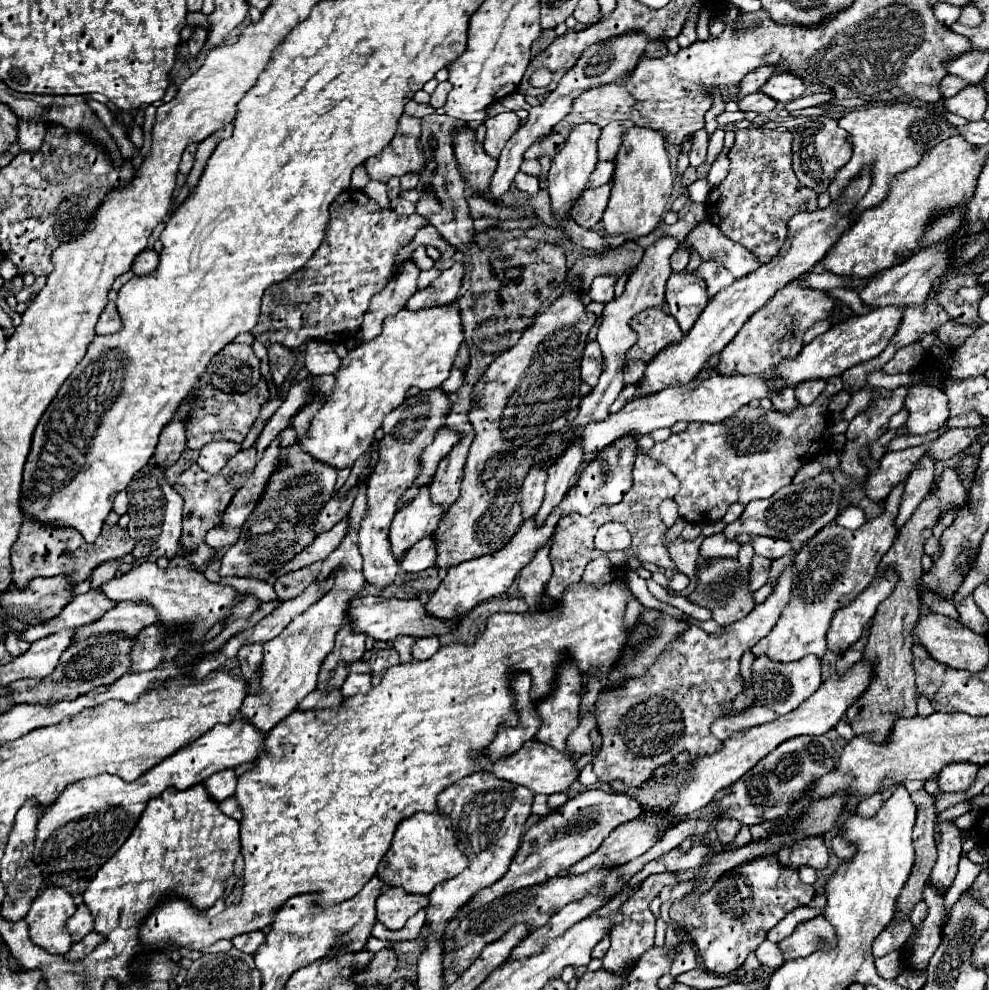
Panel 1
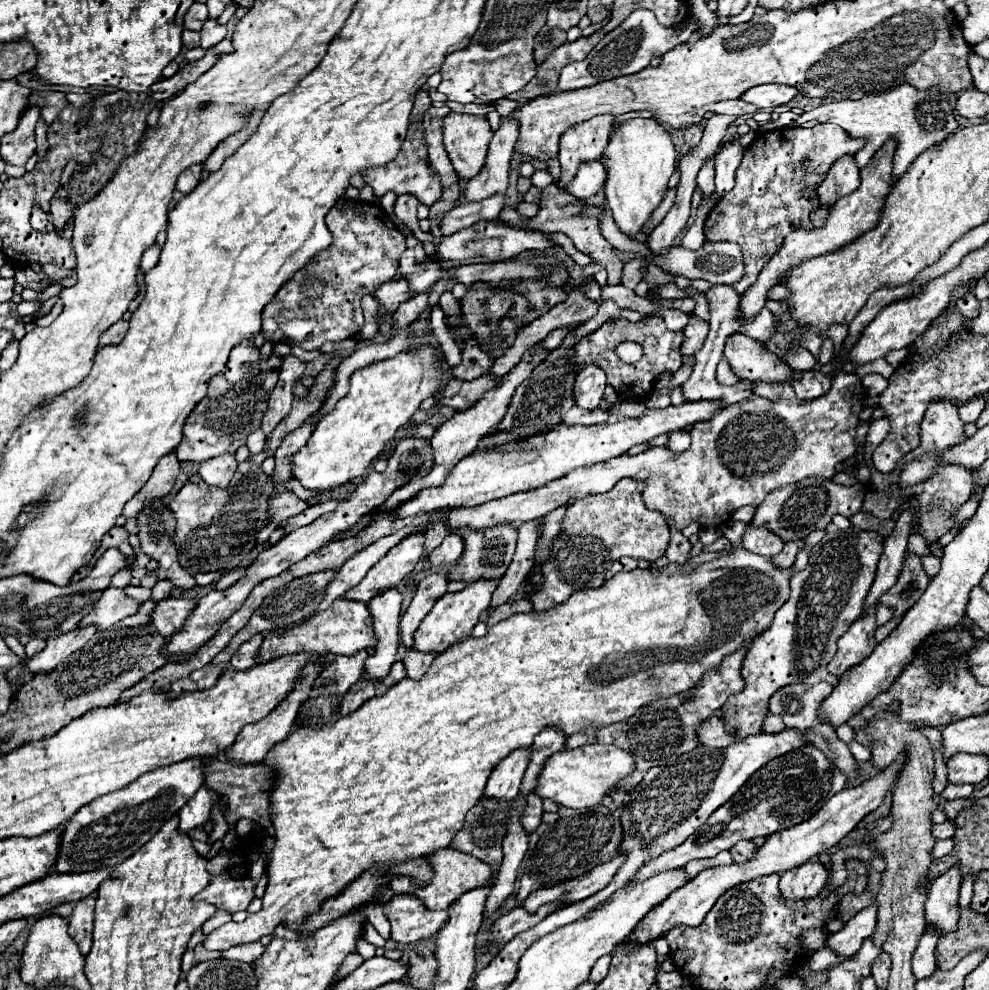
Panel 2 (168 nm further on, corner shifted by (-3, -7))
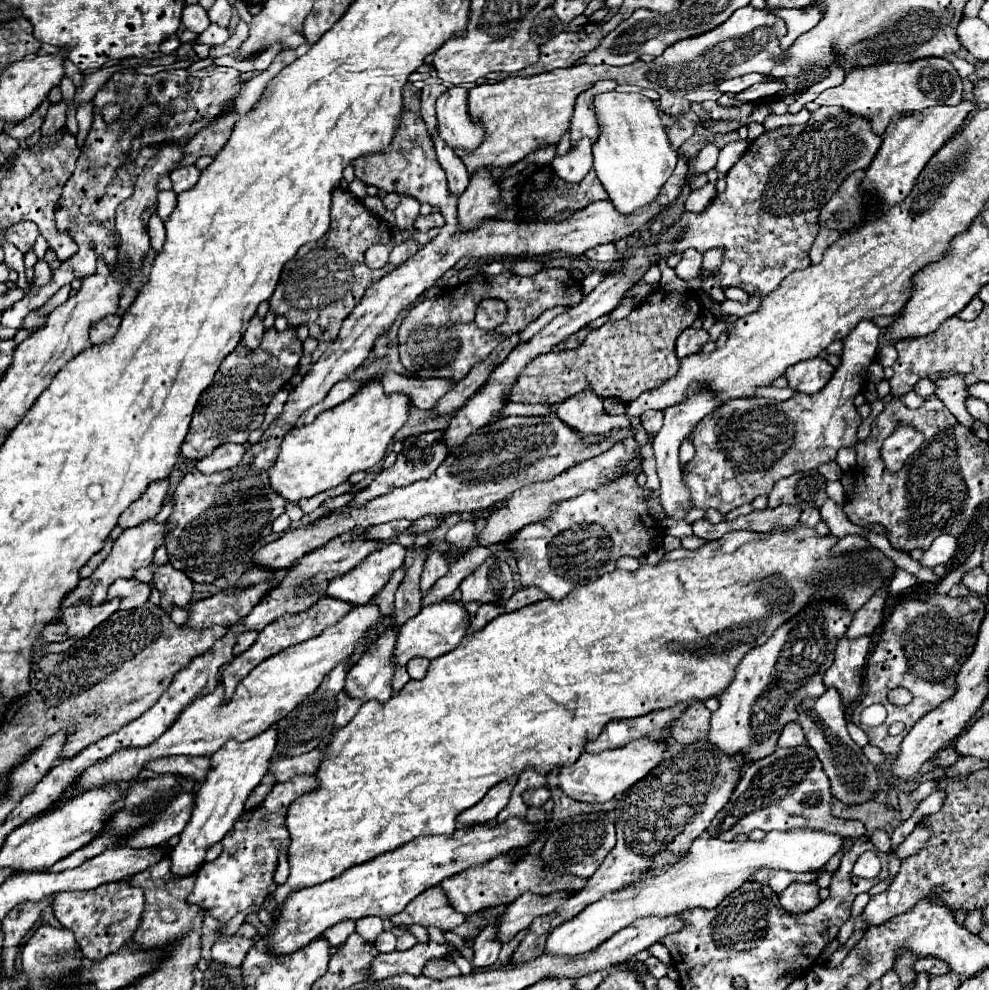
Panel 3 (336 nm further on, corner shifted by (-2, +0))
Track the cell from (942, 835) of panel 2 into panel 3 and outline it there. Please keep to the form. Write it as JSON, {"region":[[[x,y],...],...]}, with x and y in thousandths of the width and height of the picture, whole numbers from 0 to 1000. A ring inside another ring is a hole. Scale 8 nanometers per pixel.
{"region":[[[927,833],[927,835],[923,837],[923,841],[907,856],[907,860],[905,860],[907,866],[909,866],[909,868],[915,868],[915,866],[927,862],[927,860],[937,852],[937,845],[941,845],[941,839],[939,839],[937,835]]]}

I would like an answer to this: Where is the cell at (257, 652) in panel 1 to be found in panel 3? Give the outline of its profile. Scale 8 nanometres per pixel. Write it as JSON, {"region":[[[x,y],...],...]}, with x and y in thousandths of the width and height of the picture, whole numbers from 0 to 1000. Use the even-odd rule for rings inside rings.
{"region":[[[260,637],[244,639],[244,643],[240,645],[240,649],[238,649],[238,654],[236,654],[236,662],[240,664],[240,662],[244,662],[246,658],[250,658],[250,656],[258,649],[258,645],[260,645]]]}

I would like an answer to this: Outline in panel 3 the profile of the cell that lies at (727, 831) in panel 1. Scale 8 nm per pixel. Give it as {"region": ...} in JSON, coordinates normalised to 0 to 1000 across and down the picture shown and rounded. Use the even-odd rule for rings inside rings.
{"region":[[[769,878],[767,884],[763,884],[761,888],[765,888],[771,894],[778,894],[784,902],[790,902],[798,892],[802,890],[822,890],[826,888],[826,882],[800,882],[800,880],[792,880],[792,878]]]}

